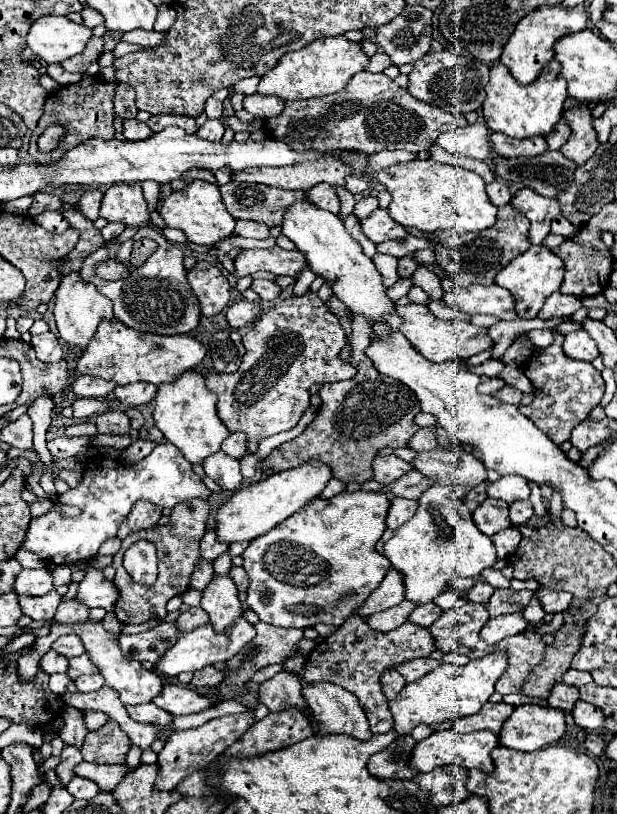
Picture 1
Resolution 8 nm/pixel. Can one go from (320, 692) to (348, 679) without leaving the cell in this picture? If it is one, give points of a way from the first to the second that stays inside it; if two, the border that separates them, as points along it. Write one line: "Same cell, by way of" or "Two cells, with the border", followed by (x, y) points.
Two cells, with the border (303, 681), (309, 683), (329, 682), (353, 692), (353, 695), (357, 696), (367, 716), (372, 734)

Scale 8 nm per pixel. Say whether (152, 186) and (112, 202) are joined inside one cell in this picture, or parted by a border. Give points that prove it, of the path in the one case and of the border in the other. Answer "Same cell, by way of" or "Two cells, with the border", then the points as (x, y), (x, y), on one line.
Two cells, with the border (141, 184), (144, 197), (148, 205), (148, 211), (150, 213)

